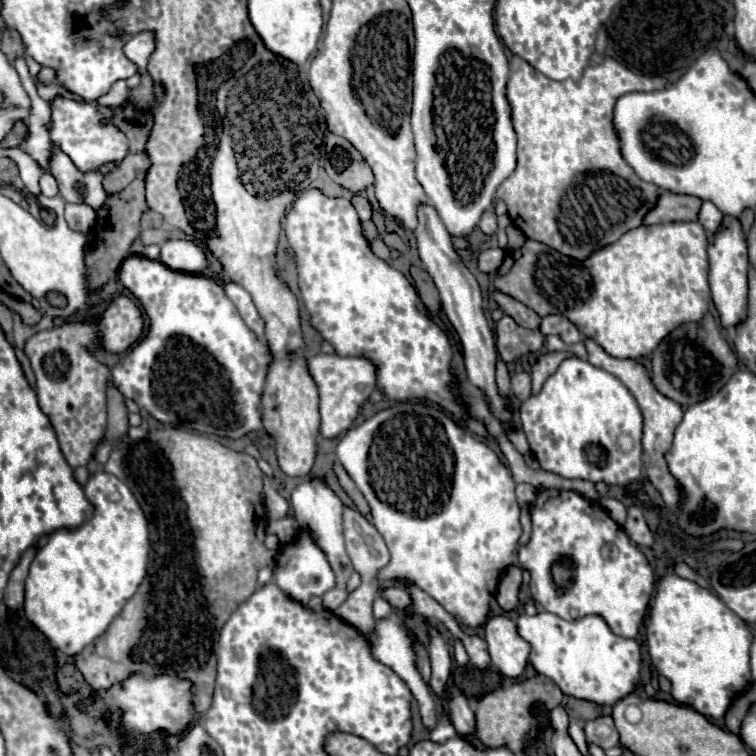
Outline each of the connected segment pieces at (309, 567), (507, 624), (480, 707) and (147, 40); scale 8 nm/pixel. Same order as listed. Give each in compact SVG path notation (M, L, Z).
M300 532L300 536L292 544L286 544L280 548L280 554L276 560L276 570L274 570L274 582L294 602L308 604L308 600L312 596L322 596L328 588L334 588L336 578L332 576L332 568L326 560L324 552L320 552L320 548L316 548L314 540L306 532Z
M494 616L484 630L492 664L504 676L518 678L528 664L530 644L518 634L516 622L510 616Z
M534 676L520 684L498 688L496 692L490 692L476 702L476 736L486 748L506 746L512 752L520 752L538 738L538 728L534 724L532 706L536 702L542 702L548 708L554 708L560 704L562 696L564 694L560 692L560 688L556 688L556 684L552 684L552 680L544 676Z
M140 32L136 34L126 46L124 46L124 54L136 62L142 70L148 64L150 54L154 52L154 32Z

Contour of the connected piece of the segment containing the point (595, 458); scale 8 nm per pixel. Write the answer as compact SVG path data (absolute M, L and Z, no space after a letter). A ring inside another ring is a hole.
M570 356L562 360L558 370L544 382L538 396L530 396L520 406L522 430L528 436L532 454L536 456L542 470L554 472L562 478L582 478L590 482L604 482L628 490L642 472L642 414L630 394L630 390L612 374L592 366L586 360ZM620 438L628 438L630 444L622 446Z

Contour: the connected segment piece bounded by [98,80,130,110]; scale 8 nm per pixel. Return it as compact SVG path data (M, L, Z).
M118 80L114 86L112 86L112 92L108 92L108 96L102 96L98 102L102 104L102 106L106 106L106 108L112 108L112 110L116 110L116 108L122 108L124 104L126 104L126 100L128 100L128 86L126 86L126 82L124 80Z

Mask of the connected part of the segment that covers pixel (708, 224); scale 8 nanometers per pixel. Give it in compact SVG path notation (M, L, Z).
M704 202L704 204L702 204L698 220L700 220L700 224L702 224L708 232L714 234L714 232L720 228L722 218L724 218L724 214L722 214L722 212L712 204L712 202Z

